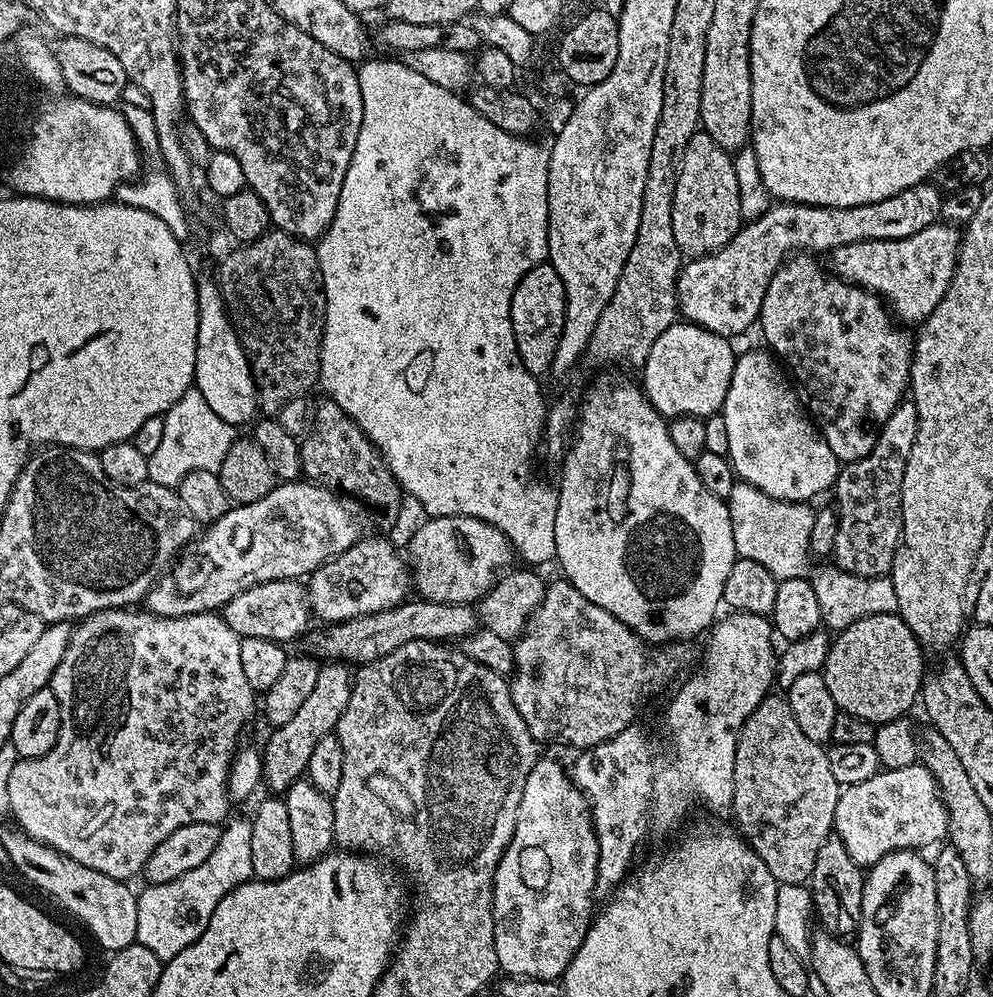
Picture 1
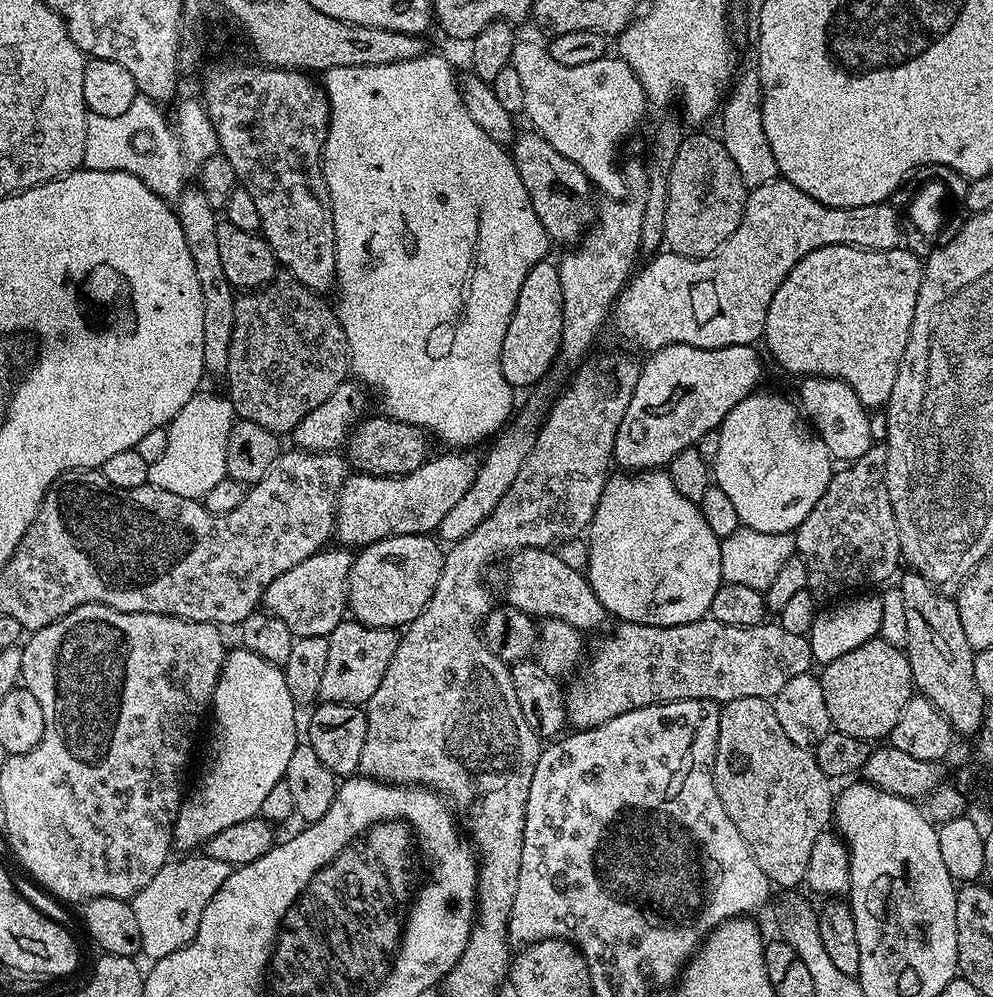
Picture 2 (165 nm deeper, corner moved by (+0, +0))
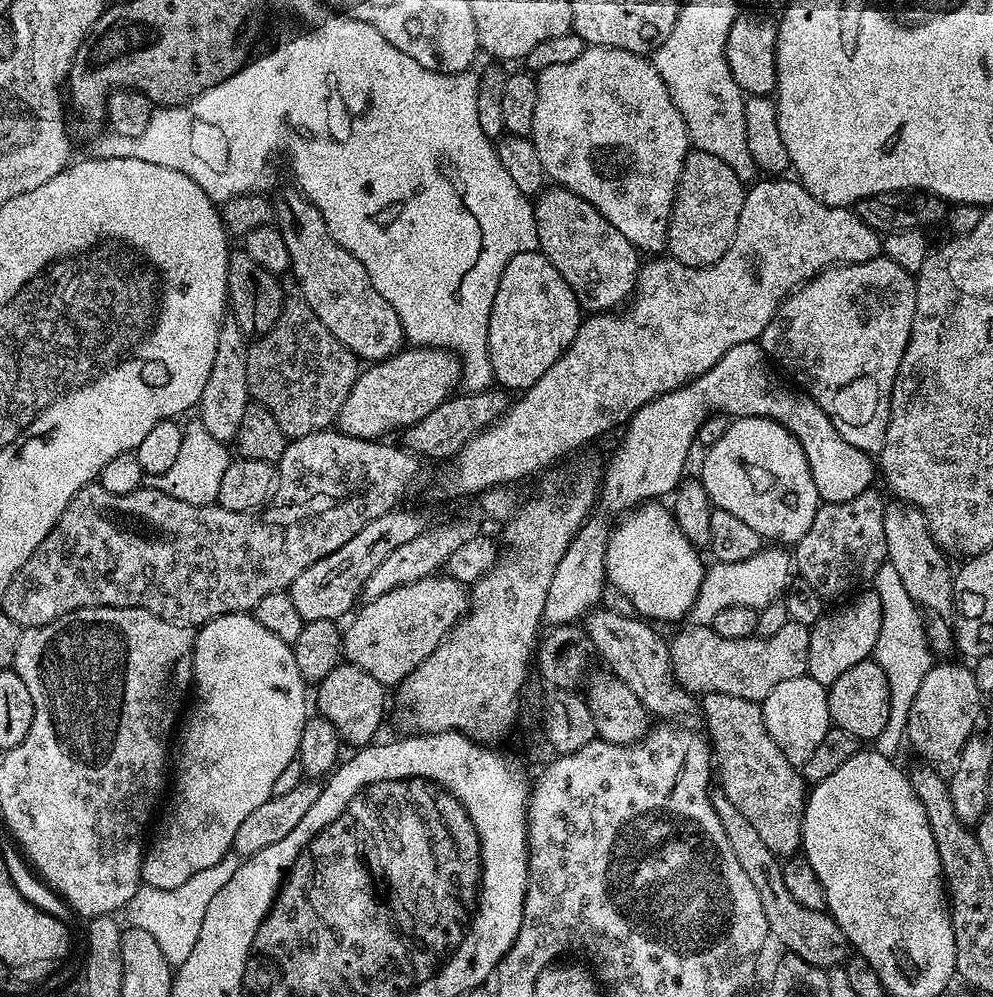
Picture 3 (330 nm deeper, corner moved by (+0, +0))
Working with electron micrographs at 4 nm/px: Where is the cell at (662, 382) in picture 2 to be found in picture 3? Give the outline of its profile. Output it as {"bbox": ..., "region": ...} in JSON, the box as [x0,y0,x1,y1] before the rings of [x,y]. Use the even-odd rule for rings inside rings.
{"bbox":[545,343,878,625],"region":[[[759,343],[739,344],[734,350],[726,350],[706,374],[646,402],[646,406],[631,416],[604,476],[602,472],[598,507],[584,521],[566,548],[566,554],[562,554],[562,562],[558,562],[554,570],[550,594],[546,594],[545,625],[583,621],[603,601],[606,587],[604,559],[610,535],[608,516],[619,517],[633,511],[641,502],[656,502],[664,498],[660,496],[671,497],[680,481],[685,479],[688,451],[694,448],[698,430],[708,416],[716,413],[729,418],[757,416],[777,420],[786,426],[806,454],[814,486],[823,503],[845,504],[873,487],[872,479],[878,476],[873,457],[858,450],[858,446],[850,446],[850,442],[834,430],[834,422],[826,418],[822,406],[791,383],[783,384],[772,373],[771,367],[773,365]]]}

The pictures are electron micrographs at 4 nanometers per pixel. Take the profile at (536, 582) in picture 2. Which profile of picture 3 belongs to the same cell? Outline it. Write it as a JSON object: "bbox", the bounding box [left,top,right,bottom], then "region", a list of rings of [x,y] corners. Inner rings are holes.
{"bbox":[582,606,697,722],"region":[[[600,606],[588,613],[582,627],[590,638],[595,655],[608,663],[605,664],[607,671],[622,678],[653,717],[660,716],[656,718],[664,722],[680,722],[695,708],[697,711],[697,697],[678,684],[672,675],[669,641],[663,640],[647,619],[636,614],[618,614],[613,608]]]}

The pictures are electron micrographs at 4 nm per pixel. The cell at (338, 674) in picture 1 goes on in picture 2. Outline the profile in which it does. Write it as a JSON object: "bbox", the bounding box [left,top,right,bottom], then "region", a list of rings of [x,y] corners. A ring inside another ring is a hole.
{"bbox":[319,618,397,705],"region":[[[351,618],[345,619],[328,636],[330,655],[326,658],[326,671],[322,673],[319,699],[329,704],[367,705],[382,682],[382,674],[386,674],[386,666],[390,666],[397,643],[395,628],[371,628]]]}

